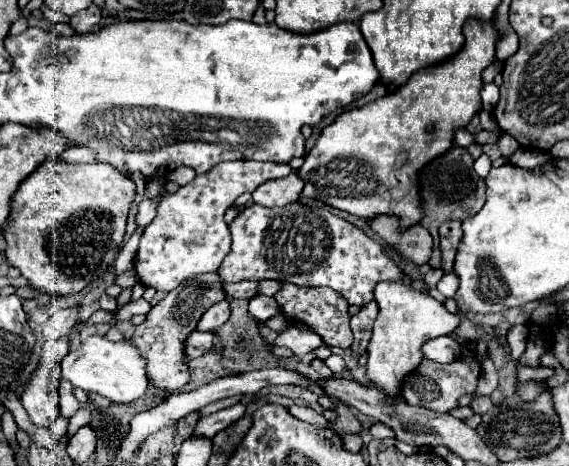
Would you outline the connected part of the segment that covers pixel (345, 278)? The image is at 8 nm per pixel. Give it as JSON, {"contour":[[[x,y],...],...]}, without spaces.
{"contour":[[[301,202],[287,204],[283,208],[265,208],[259,204],[251,204],[241,210],[241,214],[229,224],[233,244],[231,252],[225,256],[217,274],[227,282],[241,282],[241,280],[263,280],[263,278],[273,278],[279,282],[291,282],[297,286],[329,286],[335,292],[343,294],[349,304],[355,306],[365,306],[367,302],[373,300],[373,290],[379,282],[387,280],[403,280],[405,272],[389,262],[387,254],[383,254],[381,244],[373,242],[363,230],[355,228],[347,220],[321,210],[321,208],[311,208]]]}

